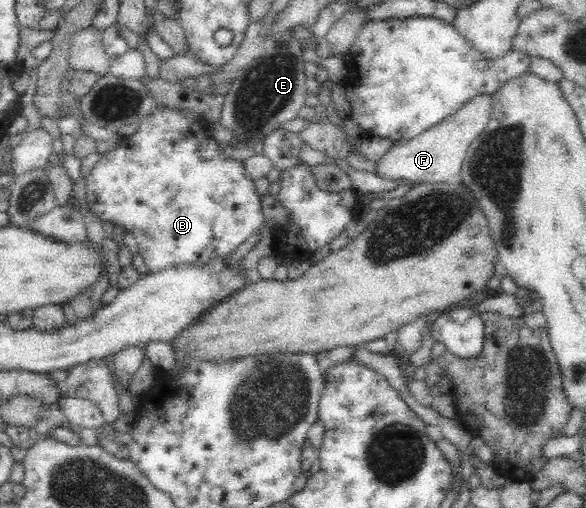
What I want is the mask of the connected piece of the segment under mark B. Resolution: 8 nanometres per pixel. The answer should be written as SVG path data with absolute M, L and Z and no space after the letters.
M155 105L153 111L151 111L151 115L147 115L147 117L143 117L139 121L137 132L129 136L120 137L119 145L113 150L103 153L101 159L93 166L91 172L86 177L86 204L89 205L90 209L101 220L110 221L113 224L125 227L127 232L132 233L138 243L139 253L142 255L148 271L151 273L161 271L161 269L169 269L169 267L175 267L175 265L181 265L181 263L190 263L191 265L193 263L195 265L202 263L205 265L205 263L217 261L217 259L225 259L241 243L245 243L251 235L255 235L264 222L261 196L255 190L254 181L244 175L244 167L242 166L241 160L233 160L232 158L225 158L223 156L223 152L217 147L218 141L213 138L208 129L209 125L205 121L205 118L197 116L197 113L193 110L193 106L184 109L184 107Z

